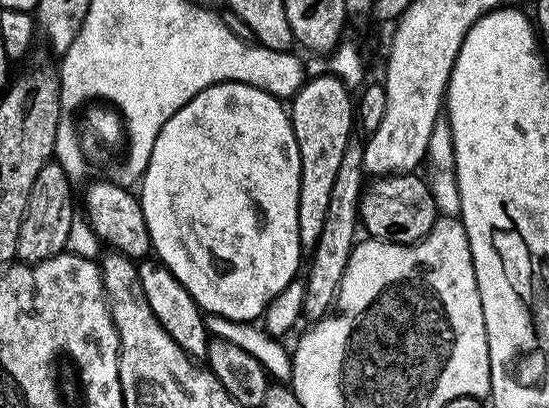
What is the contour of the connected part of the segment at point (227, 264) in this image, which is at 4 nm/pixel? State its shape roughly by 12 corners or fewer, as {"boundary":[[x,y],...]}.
{"boundary":[[218,82],[161,128],[141,201],[199,309],[296,281],[301,156],[269,91]]}

